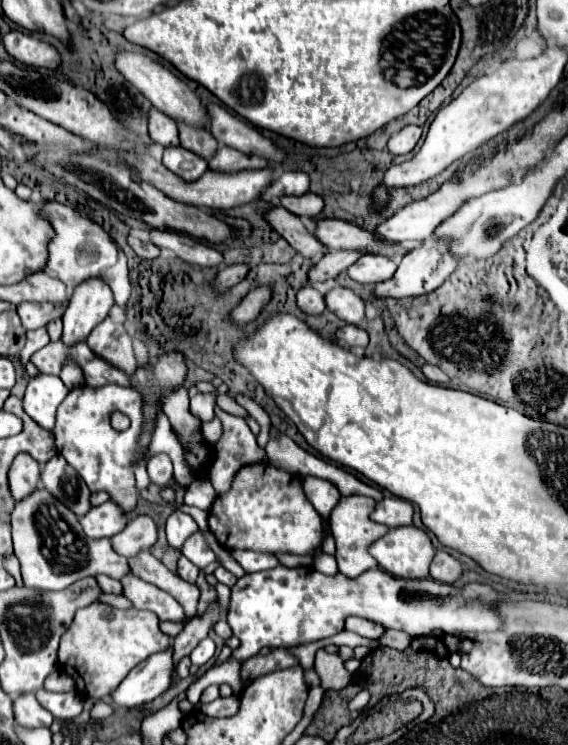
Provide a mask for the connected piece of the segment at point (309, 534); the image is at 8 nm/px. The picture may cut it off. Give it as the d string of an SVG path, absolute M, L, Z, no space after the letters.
M271 462L247 464L235 472L231 488L219 494L209 510L209 530L215 534L217 542L229 550L253 550L263 554L309 554L321 544L321 516L305 496L301 478L283 468L275 468Z

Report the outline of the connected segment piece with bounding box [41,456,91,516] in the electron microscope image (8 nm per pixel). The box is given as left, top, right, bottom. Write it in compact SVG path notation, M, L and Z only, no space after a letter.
M61 456L51 458L43 466L41 482L43 482L43 488L47 488L47 492L55 494L59 502L65 502L65 506L77 516L85 516L89 512L91 492L83 482L83 478L79 478L77 470L71 468Z

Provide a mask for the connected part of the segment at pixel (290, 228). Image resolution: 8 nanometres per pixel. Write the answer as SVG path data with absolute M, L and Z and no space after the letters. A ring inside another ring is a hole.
M273 206L263 216L269 222L269 226L279 236L283 236L299 254L303 254L307 258L313 258L323 248L323 244L303 226L299 216L291 214L283 206Z

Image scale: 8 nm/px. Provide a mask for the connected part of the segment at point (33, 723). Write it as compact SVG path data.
M21 694L13 700L13 710L15 710L15 722L23 728L41 728L41 726L51 726L53 716L39 706L35 694Z

